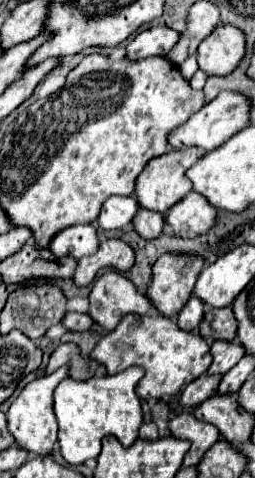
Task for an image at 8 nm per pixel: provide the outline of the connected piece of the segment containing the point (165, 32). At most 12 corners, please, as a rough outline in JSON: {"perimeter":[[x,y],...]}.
{"perimeter":[[150,27],[128,43],[126,57],[138,61],[166,55],[180,33]]}

